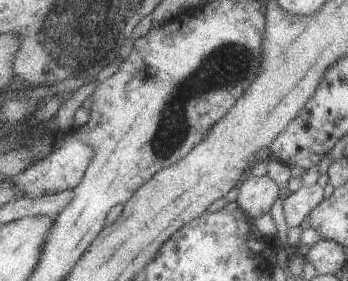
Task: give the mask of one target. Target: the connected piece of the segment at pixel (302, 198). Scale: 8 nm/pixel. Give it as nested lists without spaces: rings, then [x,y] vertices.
[[[315,183],[312,186],[301,185],[296,192],[288,193],[281,203],[287,228],[298,226],[306,214],[327,195],[327,191]]]

